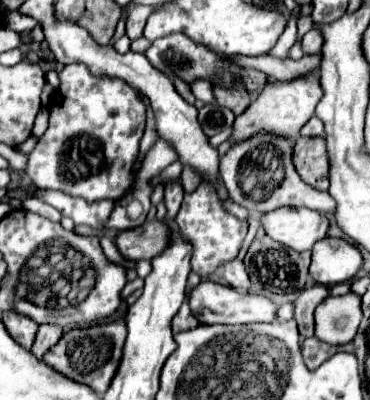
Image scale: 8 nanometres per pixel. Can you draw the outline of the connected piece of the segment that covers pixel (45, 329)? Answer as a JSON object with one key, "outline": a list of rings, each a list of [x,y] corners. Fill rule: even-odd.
{"outline":[[[40,324],[30,352],[36,358],[42,358],[44,350],[48,350],[52,344],[56,344],[60,340],[60,334],[62,334],[62,326],[58,326],[58,324]]]}

